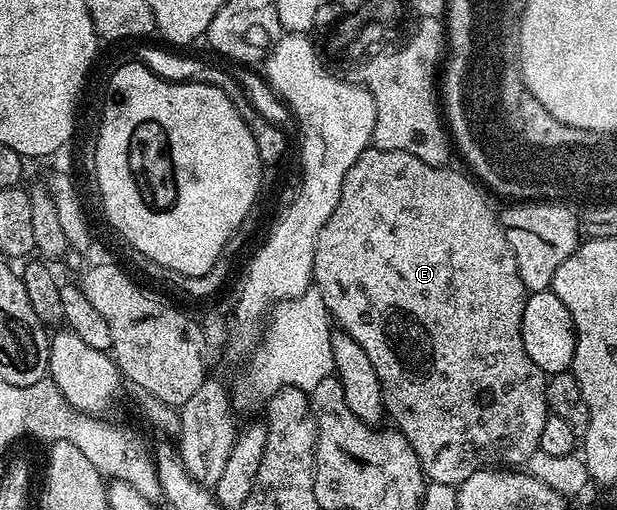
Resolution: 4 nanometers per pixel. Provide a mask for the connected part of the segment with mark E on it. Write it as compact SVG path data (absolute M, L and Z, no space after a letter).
M376 147L365 149L347 171L347 179L343 179L339 207L331 211L331 219L327 219L319 231L313 264L313 285L323 295L330 318L336 324L338 321L341 324L338 326L355 339L355 343L363 347L367 359L371 359L371 367L375 367L375 375L379 375L386 414L391 421L393 417L392 424L397 432L407 439L407 443L411 443L415 455L421 460L421 470L426 478L432 483L453 486L460 485L467 475L480 469L524 466L530 455L539 449L543 423L547 423L551 415L545 394L547 374L531 363L531 355L527 355L523 347L521 324L527 290L523 279L519 279L519 267L515 267L511 243L507 243L498 214L495 209L493 213L485 198L486 190L472 176L466 176L456 173L453 167L423 163L423 159L415 159L415 155L407 155L405 151L387 151Z

